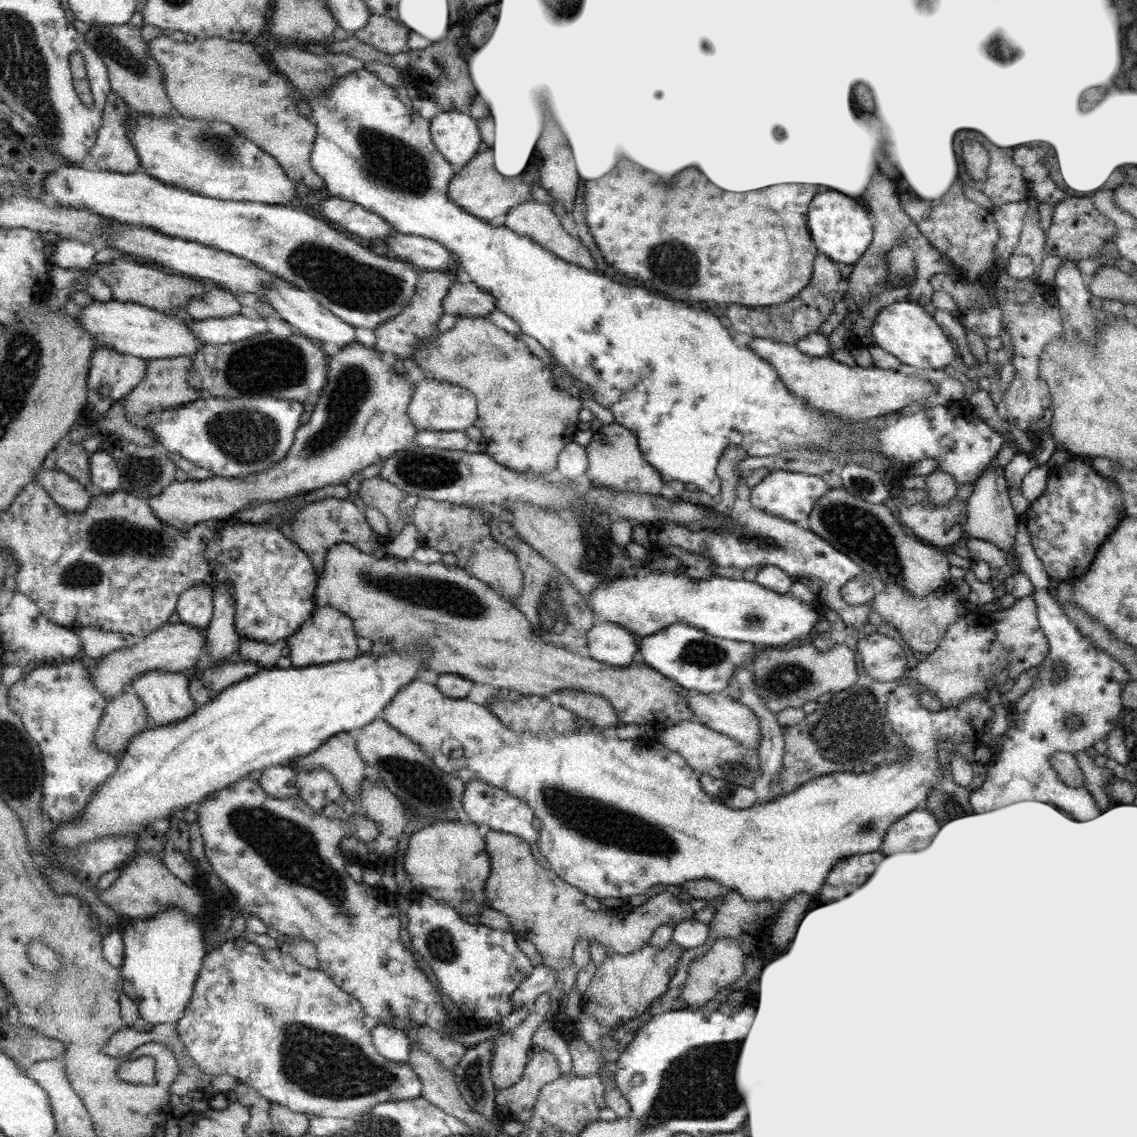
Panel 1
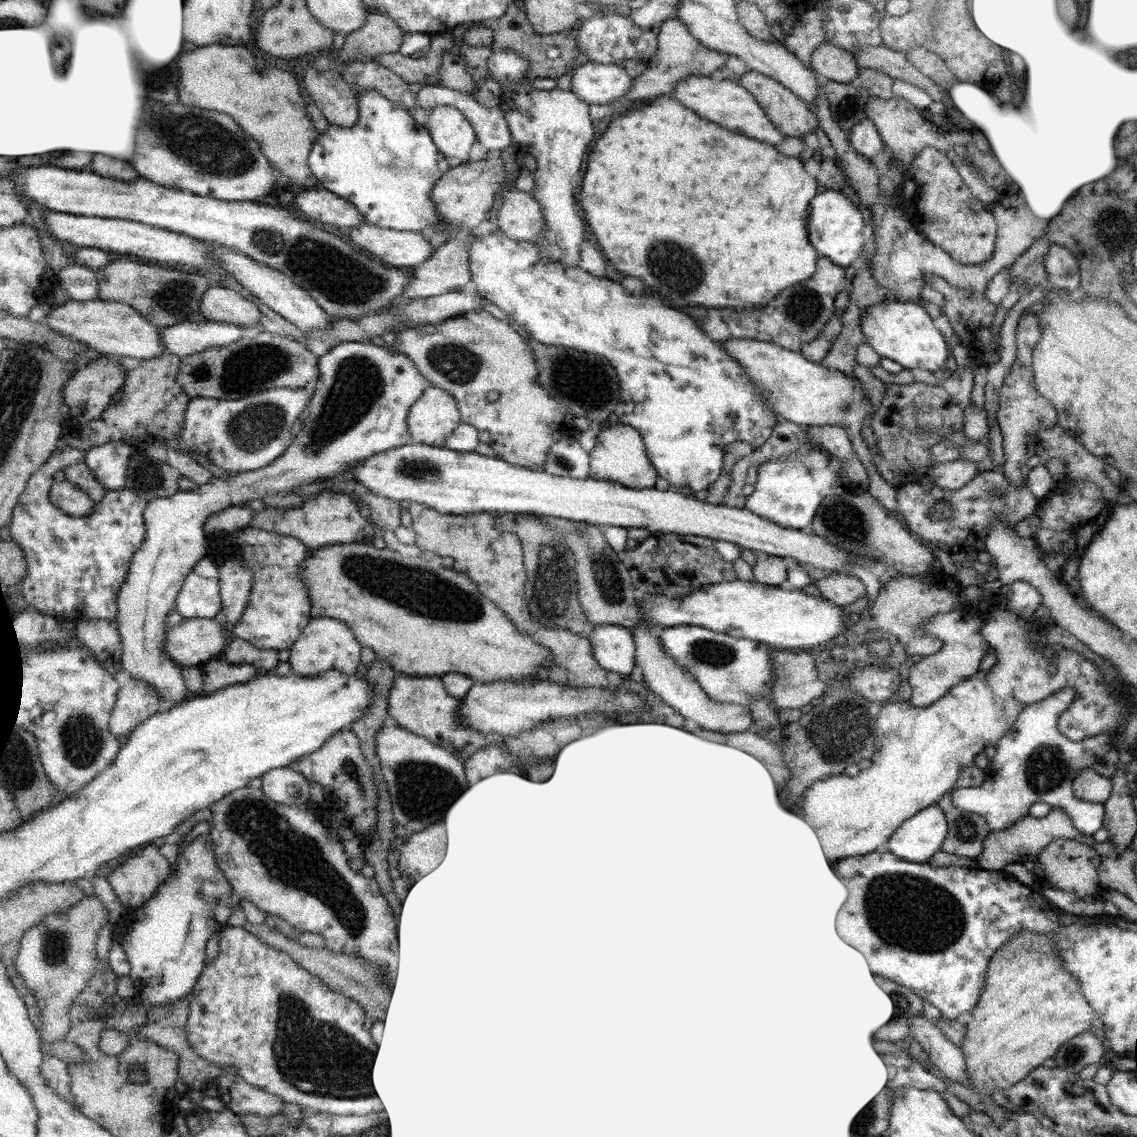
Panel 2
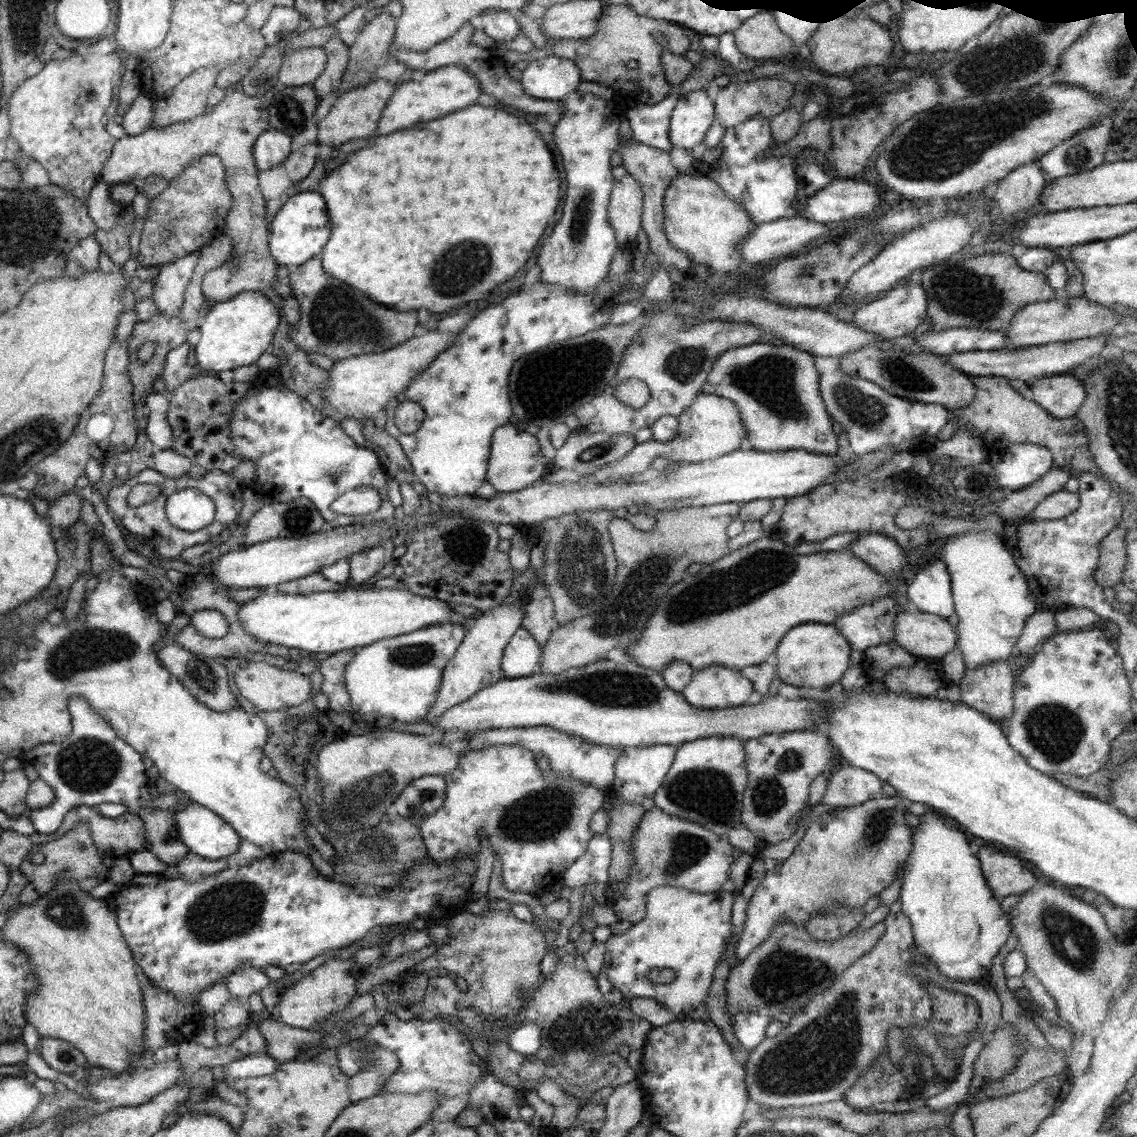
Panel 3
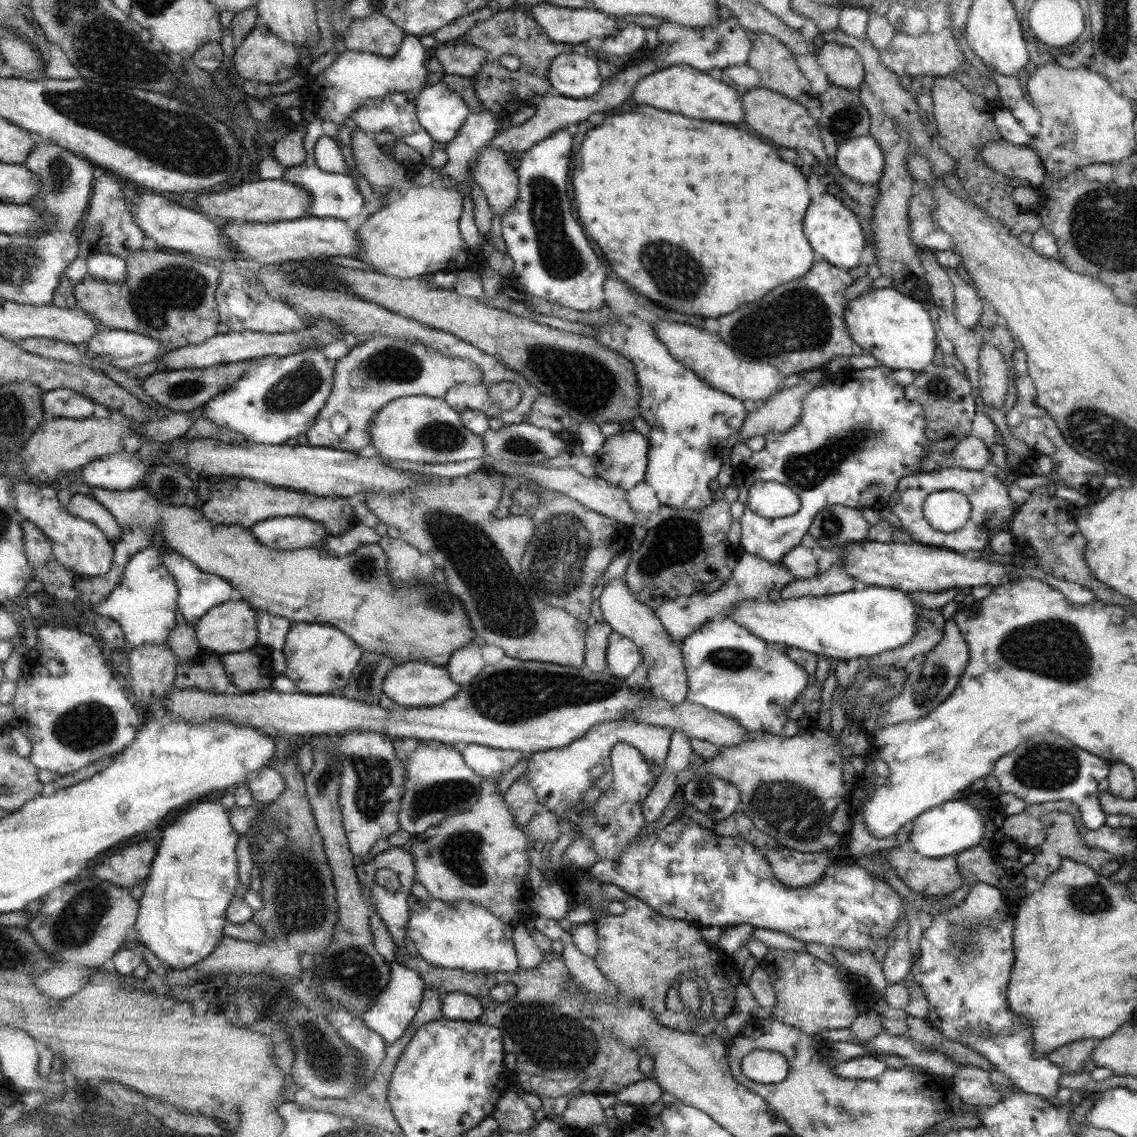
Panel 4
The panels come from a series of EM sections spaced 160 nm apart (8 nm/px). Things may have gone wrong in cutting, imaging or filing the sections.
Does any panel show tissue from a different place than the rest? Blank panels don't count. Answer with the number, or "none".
none

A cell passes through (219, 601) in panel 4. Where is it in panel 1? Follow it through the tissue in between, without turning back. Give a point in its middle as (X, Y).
(197, 607)

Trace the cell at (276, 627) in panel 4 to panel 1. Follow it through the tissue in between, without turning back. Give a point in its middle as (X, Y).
(117, 567)

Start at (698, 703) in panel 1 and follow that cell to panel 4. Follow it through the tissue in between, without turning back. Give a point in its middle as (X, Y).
(620, 610)

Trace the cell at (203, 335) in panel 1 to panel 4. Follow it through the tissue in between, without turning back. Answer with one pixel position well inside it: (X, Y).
(125, 349)

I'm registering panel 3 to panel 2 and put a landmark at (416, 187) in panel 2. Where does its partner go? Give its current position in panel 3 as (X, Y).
(720, 187)

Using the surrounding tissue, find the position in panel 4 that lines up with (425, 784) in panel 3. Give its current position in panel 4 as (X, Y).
(711, 784)

